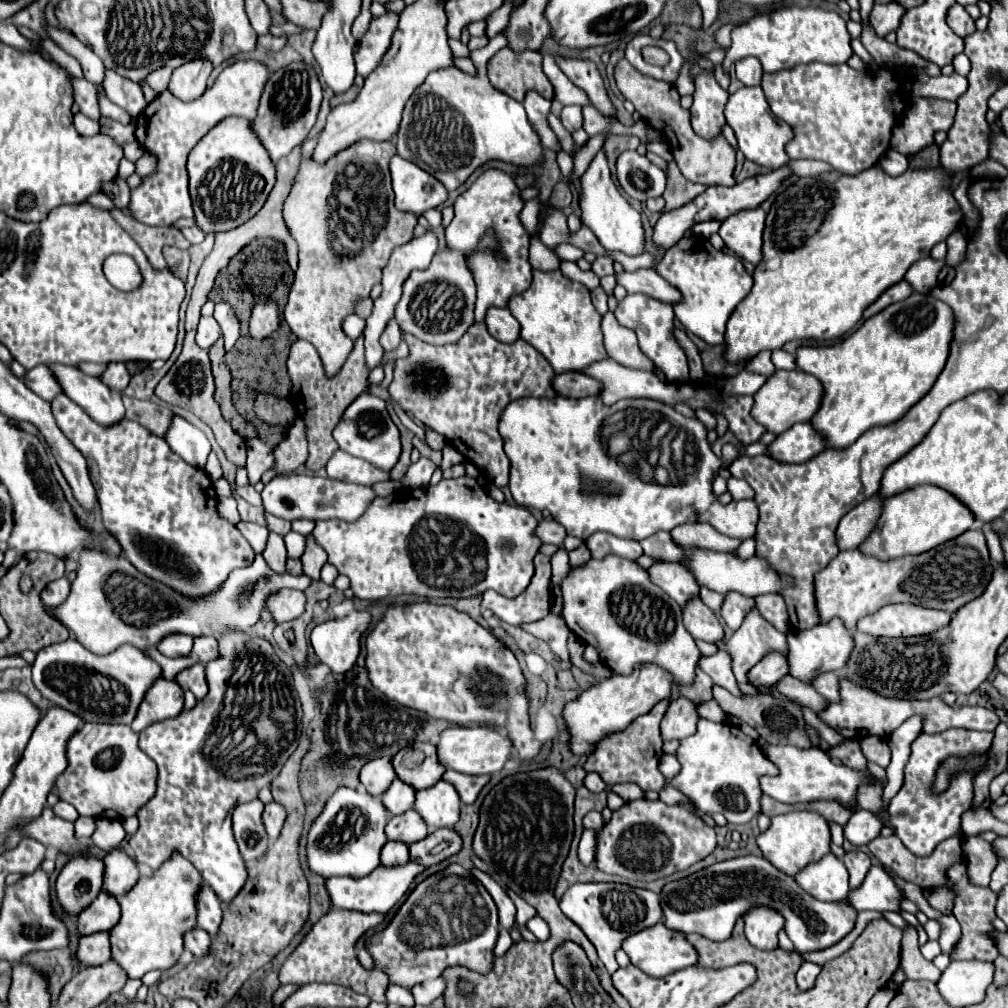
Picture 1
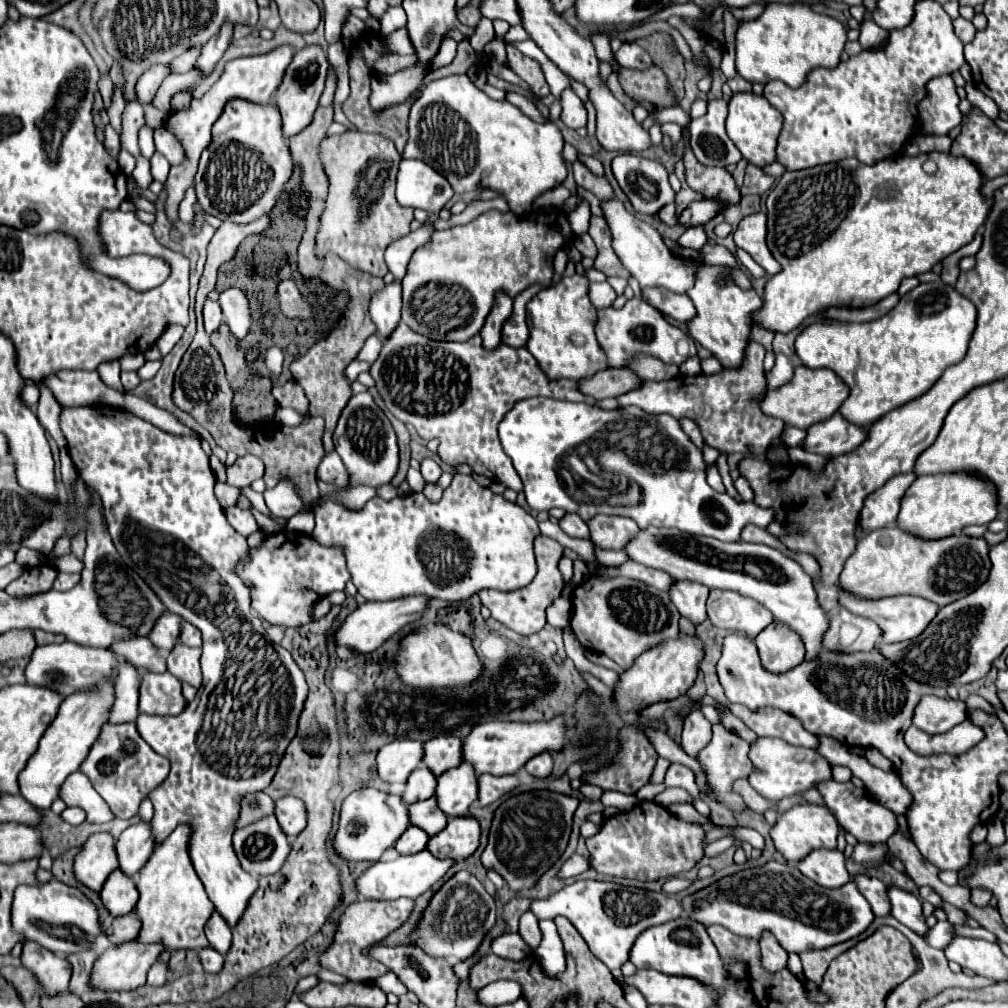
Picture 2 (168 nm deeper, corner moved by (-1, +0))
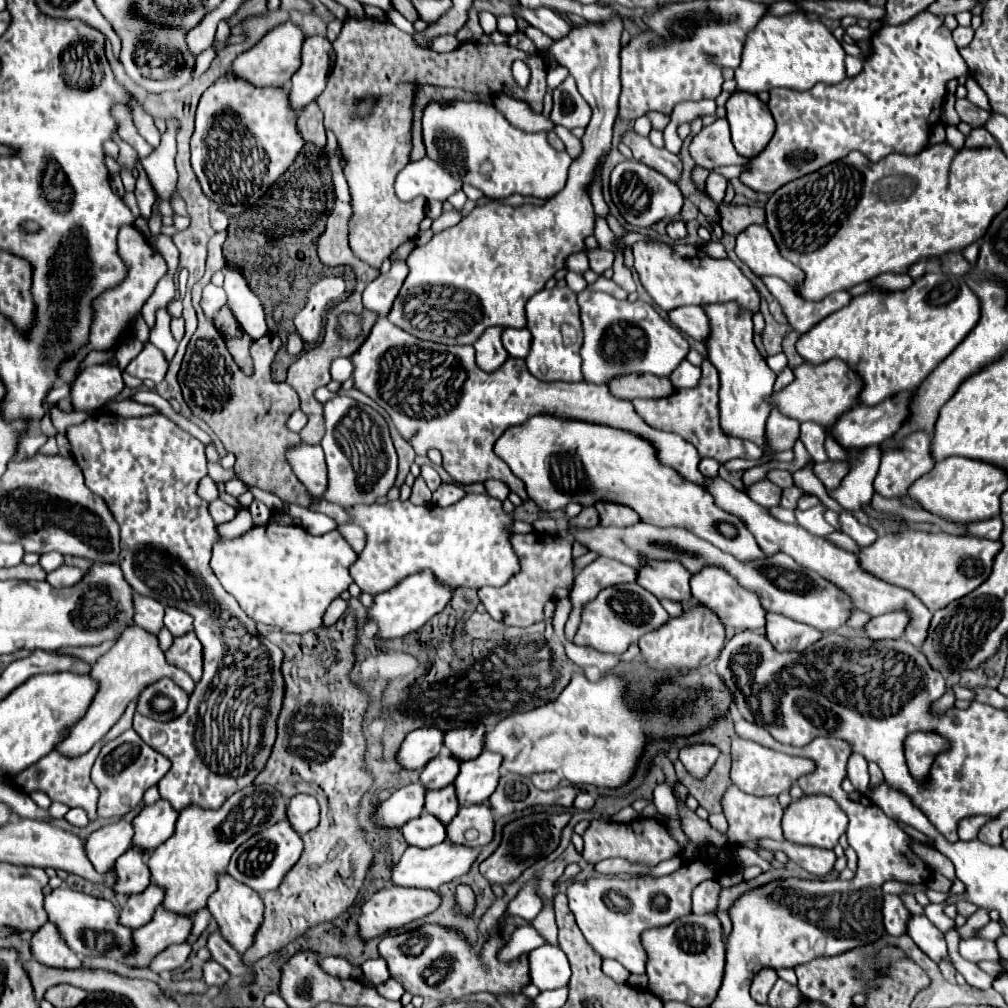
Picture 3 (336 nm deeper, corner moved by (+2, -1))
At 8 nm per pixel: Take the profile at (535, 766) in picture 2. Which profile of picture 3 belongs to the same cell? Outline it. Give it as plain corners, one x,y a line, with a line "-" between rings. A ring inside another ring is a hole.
542,772
542,774
532,776
530,780
538,790
554,790
554,788
558,788
562,776
558,776
558,772

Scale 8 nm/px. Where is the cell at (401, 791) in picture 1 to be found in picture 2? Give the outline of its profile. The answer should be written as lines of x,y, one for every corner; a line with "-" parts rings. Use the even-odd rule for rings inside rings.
421,763
407,779
405,791
401,793
401,799
405,805
429,799
433,795
433,787
437,785
437,777

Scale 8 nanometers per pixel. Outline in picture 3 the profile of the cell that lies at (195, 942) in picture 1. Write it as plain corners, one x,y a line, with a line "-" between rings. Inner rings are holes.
214,960
204,962
204,980
208,986
224,988
228,984
228,978
230,978
230,974
218,962
214,962

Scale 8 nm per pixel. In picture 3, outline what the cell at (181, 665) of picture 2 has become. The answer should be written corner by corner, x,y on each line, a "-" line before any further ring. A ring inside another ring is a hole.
186,632
184,636
174,638
172,646
166,650
166,658
170,664
186,670
194,682
202,676
202,644
194,632

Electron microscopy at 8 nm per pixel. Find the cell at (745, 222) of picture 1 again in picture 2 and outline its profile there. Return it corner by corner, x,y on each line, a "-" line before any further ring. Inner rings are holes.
751,213
751,215
743,217
741,223
737,225
735,233
733,233
733,241
735,241
737,247
745,249
765,269
765,273
771,277
781,267
779,267
779,263
773,259
773,255
767,249
767,243
765,243
767,227
765,227
765,221
767,219
765,219
763,213

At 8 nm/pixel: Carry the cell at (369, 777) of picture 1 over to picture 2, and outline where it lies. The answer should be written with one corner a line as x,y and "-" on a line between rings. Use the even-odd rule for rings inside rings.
393,741
377,753
377,775
381,781
405,783
409,773
421,761
421,743
417,741

